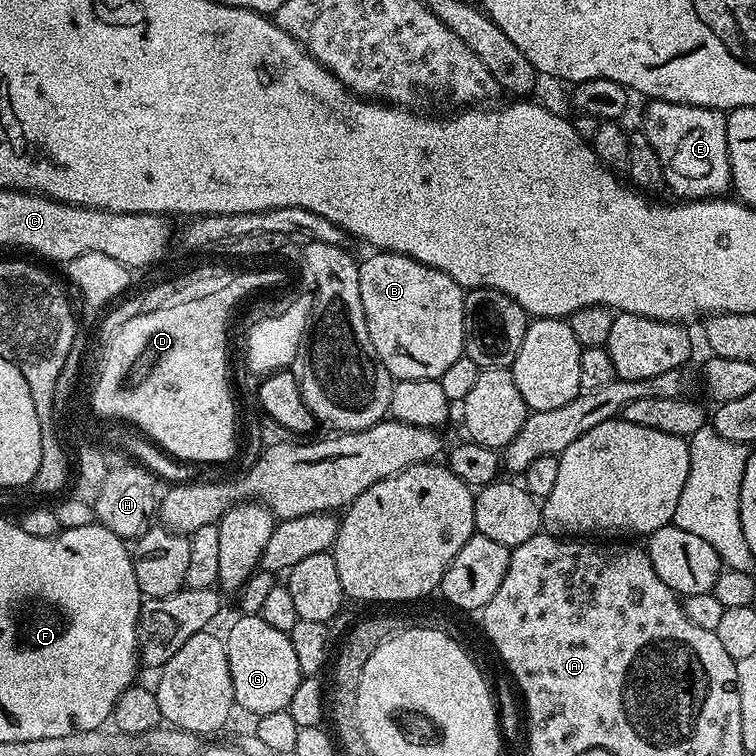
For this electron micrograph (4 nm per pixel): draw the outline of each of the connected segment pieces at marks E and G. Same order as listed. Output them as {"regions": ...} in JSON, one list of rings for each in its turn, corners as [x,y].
{"regions":[[[[648,100],[645,105],[642,131],[650,140],[650,145],[654,146],[654,151],[661,160],[661,166],[664,167],[663,183],[667,187],[672,187],[680,195],[677,197],[684,200],[711,200],[723,197],[732,183],[726,142],[727,115],[718,108],[703,108],[693,104],[679,104],[665,100]]],[[[241,615],[239,619],[229,626],[226,633],[235,703],[253,712],[256,718],[285,711],[302,679],[294,646],[286,632],[274,630],[274,626],[269,626],[260,616]]]]}

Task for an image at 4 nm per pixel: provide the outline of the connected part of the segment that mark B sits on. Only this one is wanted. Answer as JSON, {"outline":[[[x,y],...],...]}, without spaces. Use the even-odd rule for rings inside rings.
{"outline":[[[376,250],[365,260],[359,261],[358,270],[358,290],[362,290],[362,310],[366,310],[366,330],[370,330],[370,342],[386,370],[392,375],[393,381],[398,380],[439,380],[442,374],[446,374],[446,369],[453,362],[458,362],[458,358],[464,355],[464,294],[465,289],[461,288],[450,274],[438,270],[434,266],[426,266],[409,256],[403,256],[400,252],[386,252]]]}

